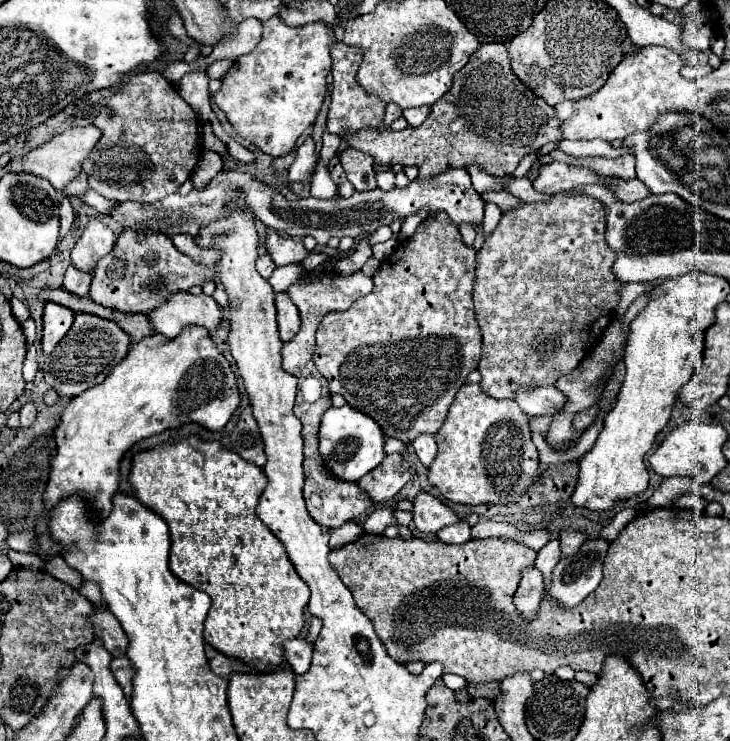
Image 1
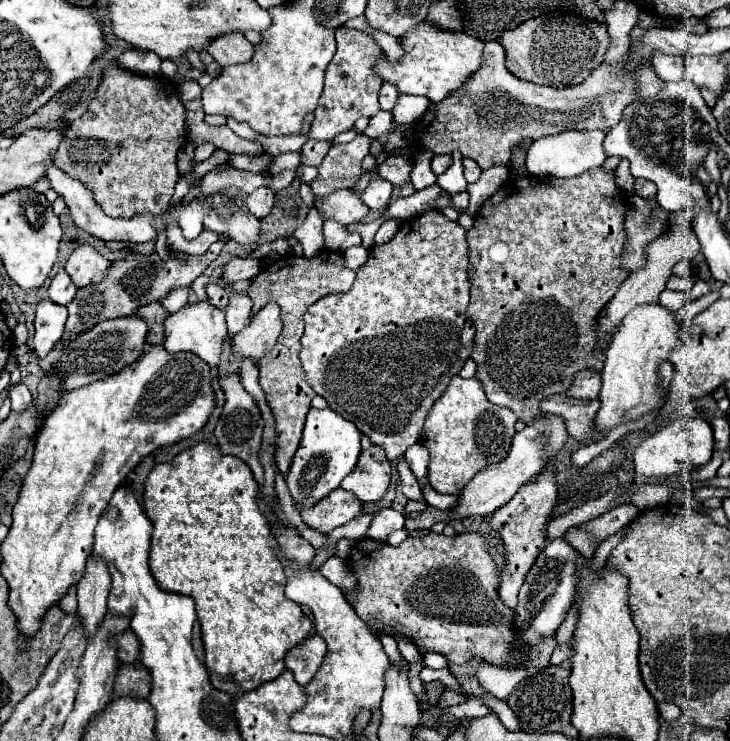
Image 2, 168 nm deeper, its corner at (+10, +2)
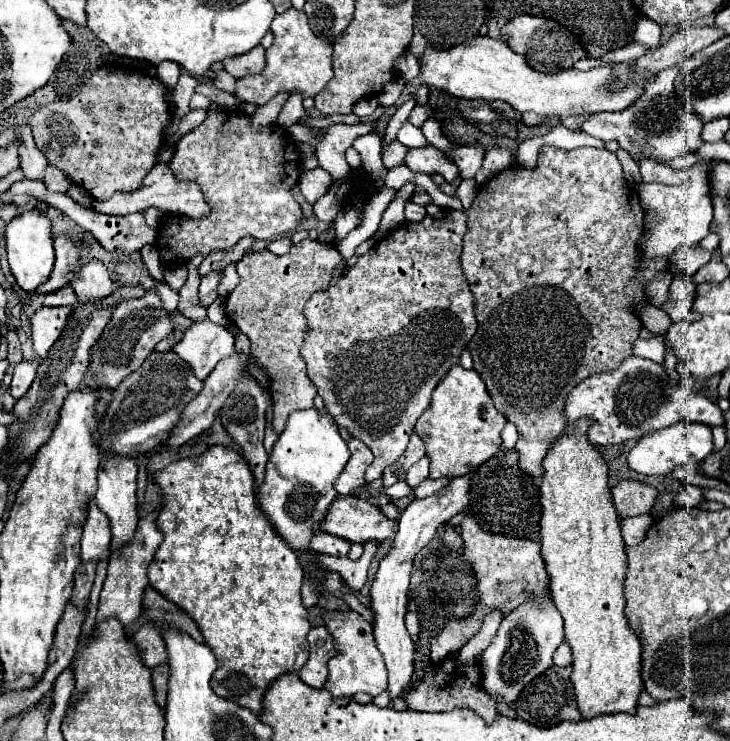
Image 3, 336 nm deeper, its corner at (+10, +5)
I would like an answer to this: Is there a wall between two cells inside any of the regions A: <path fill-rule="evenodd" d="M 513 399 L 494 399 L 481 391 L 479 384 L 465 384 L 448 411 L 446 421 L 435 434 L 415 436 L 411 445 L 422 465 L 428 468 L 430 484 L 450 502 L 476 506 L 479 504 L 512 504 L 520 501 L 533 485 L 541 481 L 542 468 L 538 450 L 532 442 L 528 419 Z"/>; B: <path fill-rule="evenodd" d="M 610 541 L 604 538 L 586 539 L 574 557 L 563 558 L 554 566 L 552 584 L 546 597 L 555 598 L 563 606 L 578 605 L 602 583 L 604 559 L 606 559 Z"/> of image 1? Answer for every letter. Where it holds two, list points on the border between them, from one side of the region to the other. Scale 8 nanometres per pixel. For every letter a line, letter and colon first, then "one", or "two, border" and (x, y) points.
A: two, border (435, 434), (436, 453), (428, 468)
B: one

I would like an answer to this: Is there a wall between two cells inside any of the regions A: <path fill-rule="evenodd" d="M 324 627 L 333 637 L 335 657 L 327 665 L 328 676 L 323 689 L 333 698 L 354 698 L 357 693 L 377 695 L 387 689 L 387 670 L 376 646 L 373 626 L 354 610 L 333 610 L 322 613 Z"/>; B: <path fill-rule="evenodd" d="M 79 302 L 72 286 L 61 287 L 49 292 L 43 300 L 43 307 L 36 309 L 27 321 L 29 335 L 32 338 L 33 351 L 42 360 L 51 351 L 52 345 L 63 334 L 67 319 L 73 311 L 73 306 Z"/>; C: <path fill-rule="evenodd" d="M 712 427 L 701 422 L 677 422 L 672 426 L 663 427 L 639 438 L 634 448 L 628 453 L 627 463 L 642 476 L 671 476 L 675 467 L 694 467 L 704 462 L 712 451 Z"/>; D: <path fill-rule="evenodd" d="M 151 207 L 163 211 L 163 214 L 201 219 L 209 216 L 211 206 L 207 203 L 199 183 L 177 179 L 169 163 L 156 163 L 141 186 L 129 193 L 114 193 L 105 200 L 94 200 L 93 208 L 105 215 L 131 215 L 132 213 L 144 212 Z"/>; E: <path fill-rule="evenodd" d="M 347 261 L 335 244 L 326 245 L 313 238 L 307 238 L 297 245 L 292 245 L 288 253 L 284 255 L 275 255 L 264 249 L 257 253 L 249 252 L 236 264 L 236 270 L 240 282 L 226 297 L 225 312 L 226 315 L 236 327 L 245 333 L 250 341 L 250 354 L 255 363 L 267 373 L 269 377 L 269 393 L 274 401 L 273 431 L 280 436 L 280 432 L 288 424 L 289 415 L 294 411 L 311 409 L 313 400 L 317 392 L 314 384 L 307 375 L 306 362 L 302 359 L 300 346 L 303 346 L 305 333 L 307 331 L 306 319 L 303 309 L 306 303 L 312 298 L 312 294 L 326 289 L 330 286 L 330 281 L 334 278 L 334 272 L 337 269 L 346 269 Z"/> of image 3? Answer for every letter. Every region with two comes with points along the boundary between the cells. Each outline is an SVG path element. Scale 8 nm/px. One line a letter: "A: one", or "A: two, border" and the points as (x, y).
A: one
B: two, border (44, 306), (58, 305), (72, 306)
C: one
D: one
E: one

